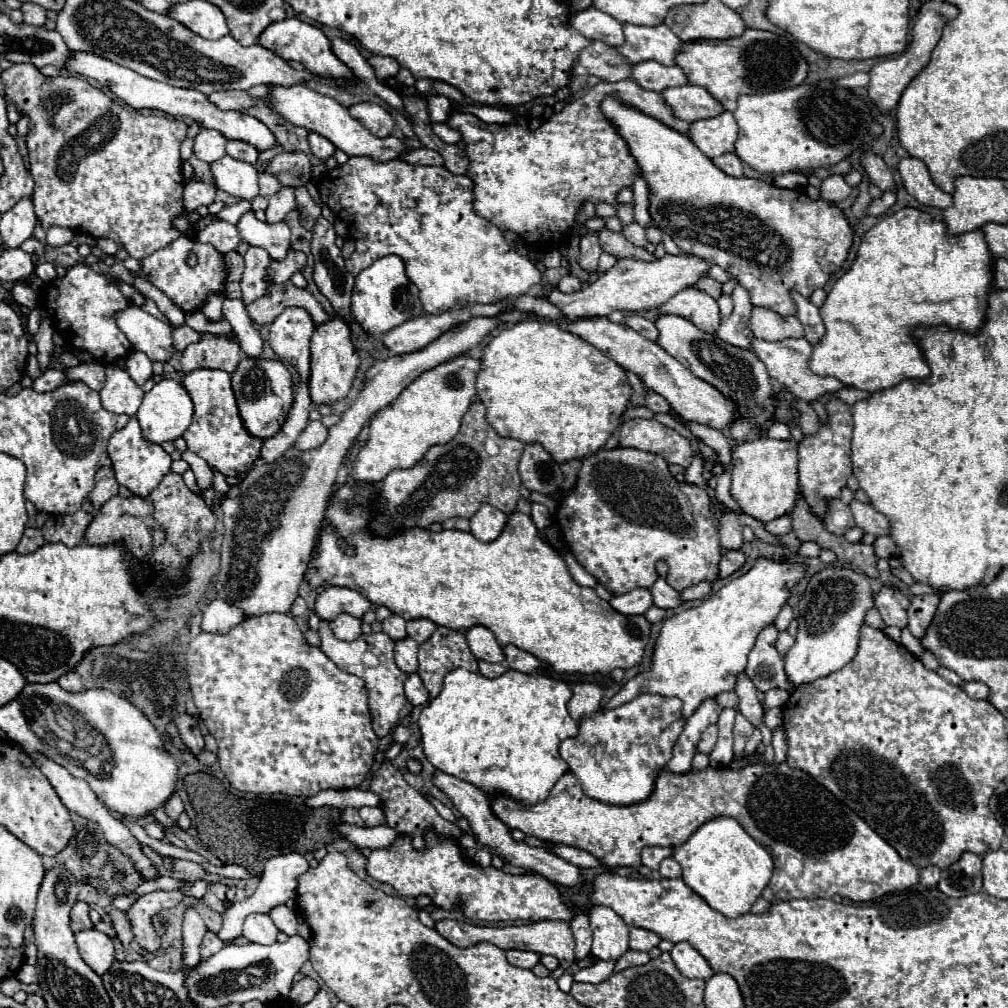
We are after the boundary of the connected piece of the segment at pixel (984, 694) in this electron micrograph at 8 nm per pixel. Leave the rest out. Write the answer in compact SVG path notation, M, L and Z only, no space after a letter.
M969 681L963 685L963 689L971 699L987 699L989 697L989 687L979 681Z

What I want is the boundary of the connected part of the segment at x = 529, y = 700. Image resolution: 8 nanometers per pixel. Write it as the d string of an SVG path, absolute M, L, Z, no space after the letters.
M455 669L445 677L441 693L419 715L425 757L439 771L473 783L487 793L501 791L525 805L535 805L549 795L557 779L567 771L567 763L559 757L559 745L579 733L577 721L567 713L569 699L571 687L545 675L525 675L509 669L501 677L487 679L481 673Z

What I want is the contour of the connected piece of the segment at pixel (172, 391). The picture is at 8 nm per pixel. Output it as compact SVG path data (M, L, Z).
M161 379L155 383L155 387L145 393L143 403L137 411L137 421L141 423L141 431L143 431L143 439L149 443L165 443L165 441L175 441L177 437L181 437L187 427L191 425L191 417L193 417L193 403L189 393L183 389L183 385L175 383L173 379Z

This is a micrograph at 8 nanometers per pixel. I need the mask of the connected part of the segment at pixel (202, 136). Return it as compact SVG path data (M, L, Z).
M201 129L195 139L193 153L195 153L195 157L199 157L205 163L213 163L225 155L225 143L227 143L227 139L219 131Z

